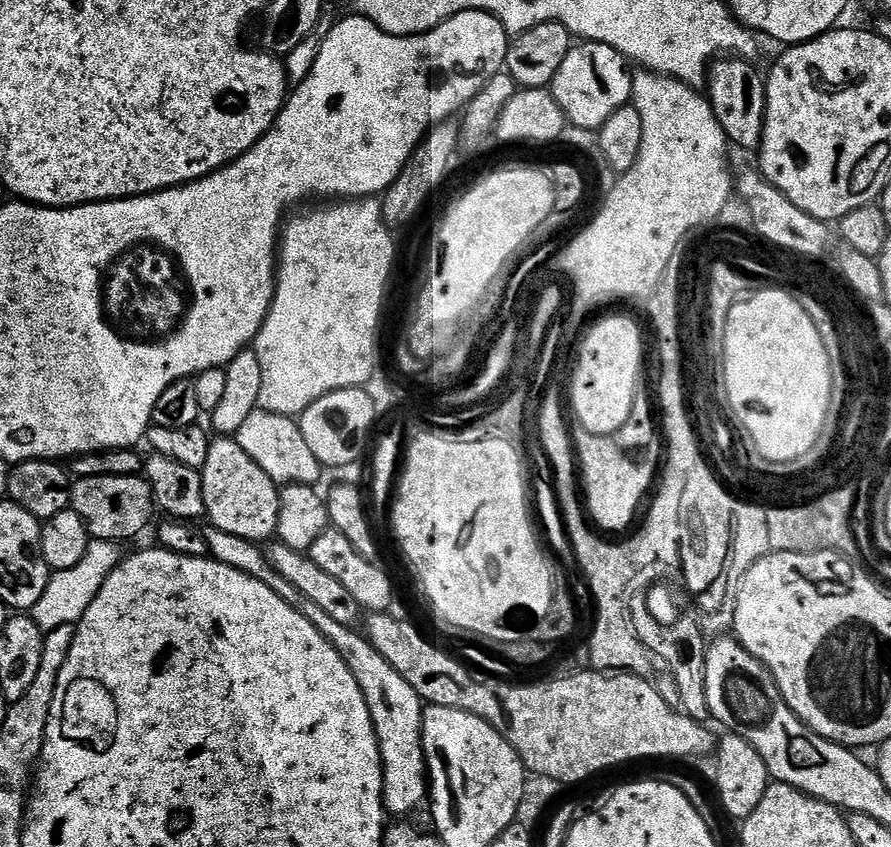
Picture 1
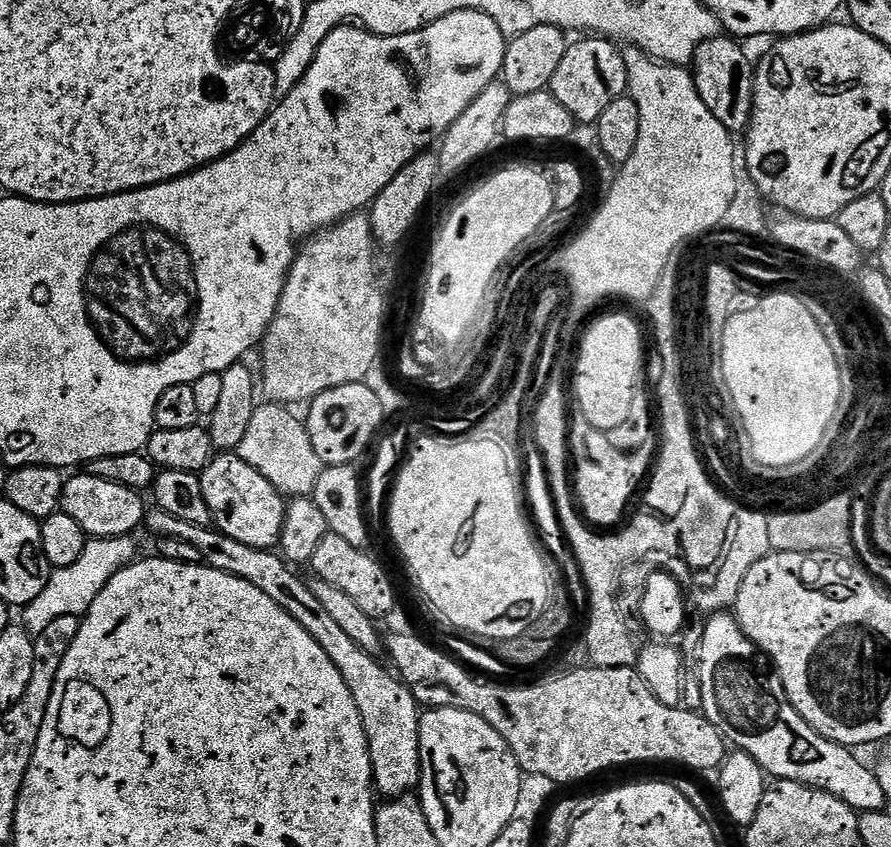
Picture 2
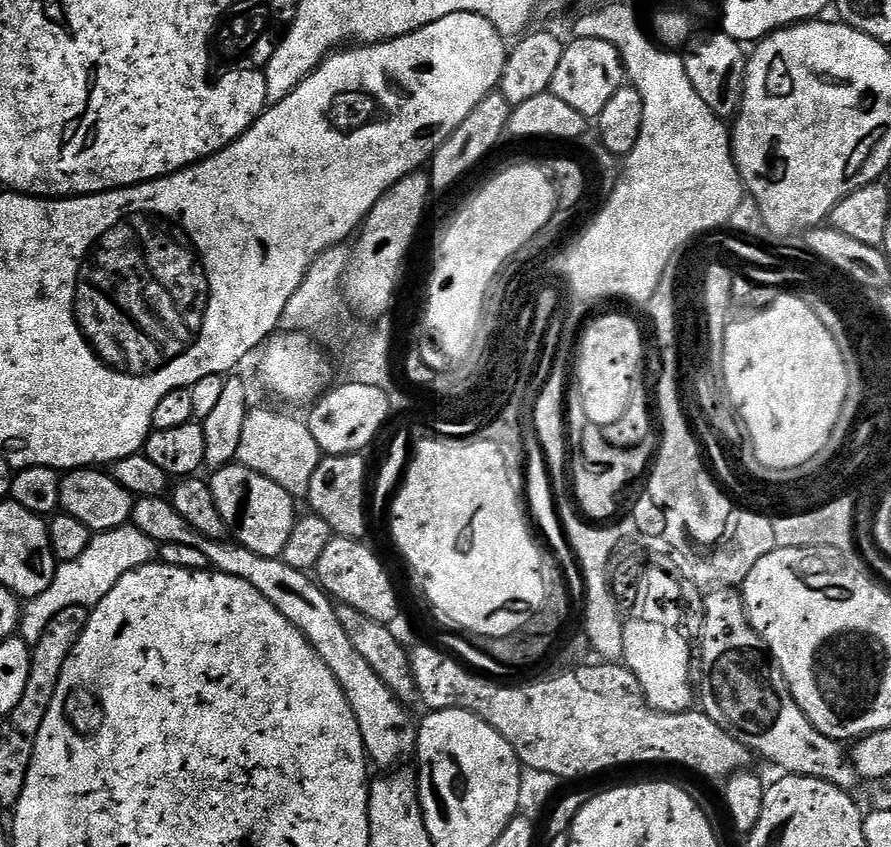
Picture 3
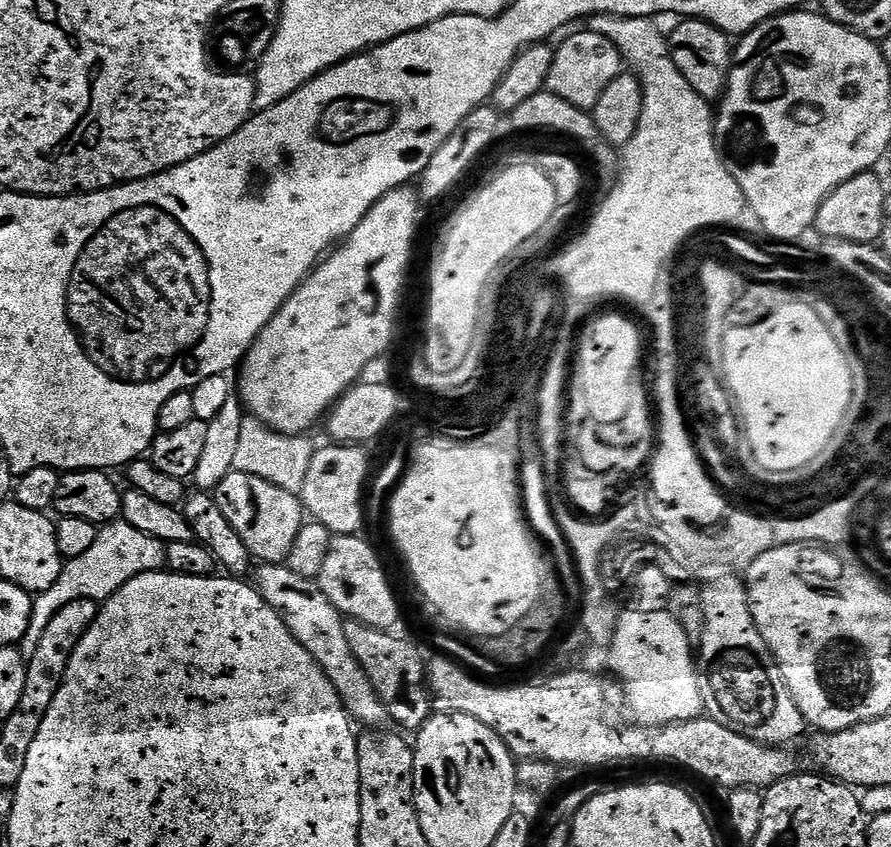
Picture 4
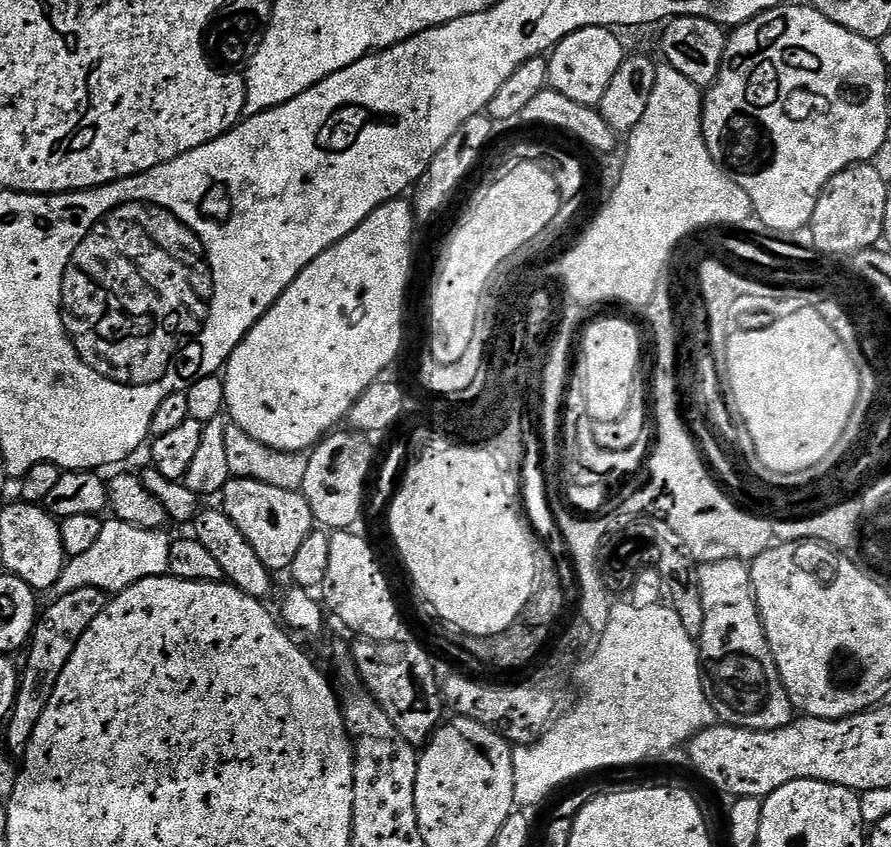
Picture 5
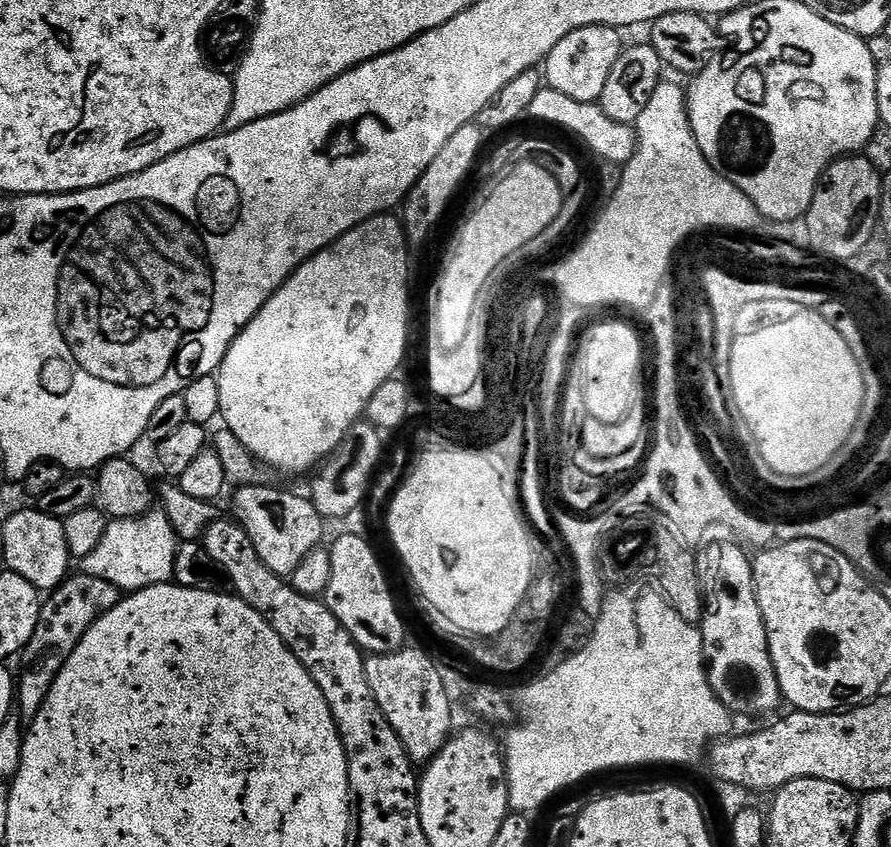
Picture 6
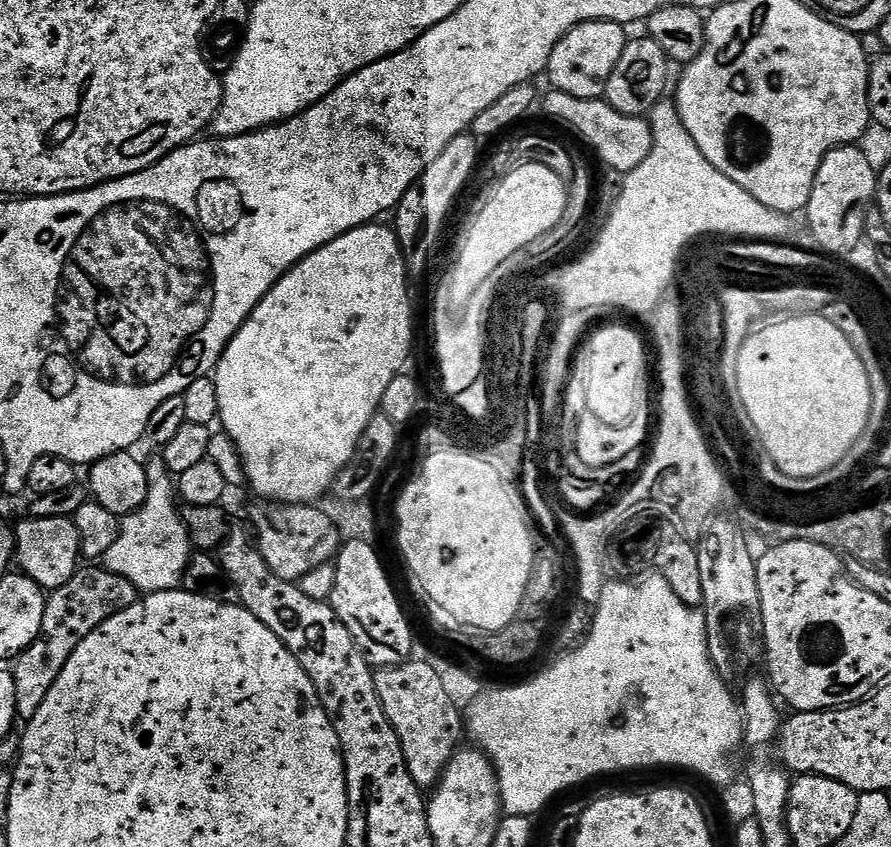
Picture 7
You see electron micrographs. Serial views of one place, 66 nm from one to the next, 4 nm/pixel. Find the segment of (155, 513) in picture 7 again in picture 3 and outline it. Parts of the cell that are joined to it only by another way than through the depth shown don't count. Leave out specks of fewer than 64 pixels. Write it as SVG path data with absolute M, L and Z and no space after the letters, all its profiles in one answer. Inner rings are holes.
M126 523L121 528L109 532L98 532L93 535L92 541L82 550L82 554L73 560L63 561L54 574L54 582L42 590L32 600L23 605L20 613L20 627L18 634L26 643L34 645L46 630L54 614L66 610L66 606L82 606L89 610L95 608L106 594L130 570L138 570L142 566L153 563L158 556L158 545L142 530L138 530L132 523Z

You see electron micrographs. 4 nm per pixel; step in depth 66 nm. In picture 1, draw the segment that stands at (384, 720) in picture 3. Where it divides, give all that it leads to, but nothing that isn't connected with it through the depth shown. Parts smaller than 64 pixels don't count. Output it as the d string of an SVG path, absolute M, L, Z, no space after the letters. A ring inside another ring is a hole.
M211 526L205 527L203 533L208 556L211 559L266 582L266 586L270 586L270 590L274 590L274 594L278 594L282 602L290 602L290 606L294 606L298 614L310 618L310 622L318 626L322 638L326 638L326 642L330 642L330 646L338 650L342 662L350 666L350 674L354 674L362 690L362 698L366 698L366 706L370 706L382 754L382 794L385 813L389 817L396 816L392 818L408 818L415 808L420 808L423 804L425 807L429 799L428 766L423 752L423 712L426 704L421 700L418 690L414 690L414 686L410 686L410 682L406 682L406 678L402 678L402 674L398 674L398 670L394 670L394 666L390 666L390 662L386 662L386 658L378 654L378 650L367 636L361 634L355 627L329 618L319 606L314 606L314 602L310 602L310 598L306 598L297 588L290 586L290 582L286 582L282 574L272 569L267 553L257 541L238 538L238 534L226 534L226 530L218 530Z

